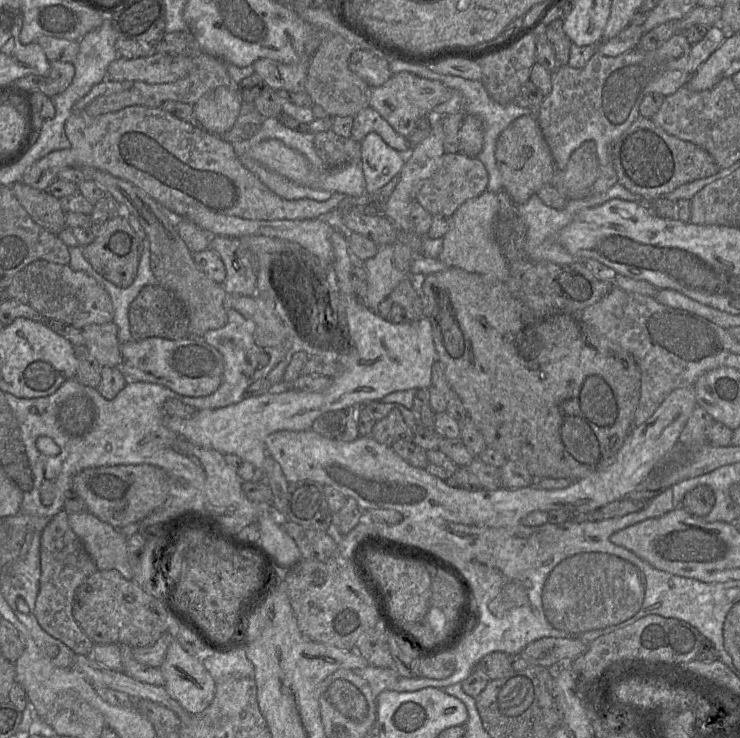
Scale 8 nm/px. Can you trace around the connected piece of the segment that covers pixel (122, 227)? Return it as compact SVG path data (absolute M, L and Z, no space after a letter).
M117 215L95 227L95 239L83 246L83 255L94 270L120 288L130 286L137 274L143 243L125 215Z

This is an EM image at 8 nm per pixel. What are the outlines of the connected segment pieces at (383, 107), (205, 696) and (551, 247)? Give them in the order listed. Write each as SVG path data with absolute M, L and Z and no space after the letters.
M402 71L393 74L382 86L372 88L370 107L376 110L400 135L407 137L423 118L433 115L434 108L452 97L452 89L437 80Z
M173 639L165 659L159 667L165 679L164 688L190 714L204 711L215 696L216 681L198 658L185 651L178 640Z
M616 183L607 191L598 195L593 195L584 199L568 199L565 208L554 209L543 203L538 197L538 194L532 195L524 204L517 205L518 211L524 219L527 226L525 251L532 261L549 261L555 264L572 264L583 261L570 254L559 242L558 234L566 227L581 210L593 208L604 204L611 199L621 199L632 202L643 202L639 196L631 193L621 184Z

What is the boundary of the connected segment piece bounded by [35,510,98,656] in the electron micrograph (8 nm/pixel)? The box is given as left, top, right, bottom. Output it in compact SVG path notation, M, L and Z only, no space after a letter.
M61 510L44 528L40 543L40 588L35 605L39 625L51 636L62 641L75 654L91 656L94 642L80 628L73 616L76 589L98 569L84 545L68 522L68 513Z

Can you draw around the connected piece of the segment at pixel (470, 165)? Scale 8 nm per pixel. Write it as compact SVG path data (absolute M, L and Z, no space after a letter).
M461 152L445 153L436 172L420 186L416 201L432 215L452 217L461 204L487 190L488 180L488 172L477 157L470 157Z

